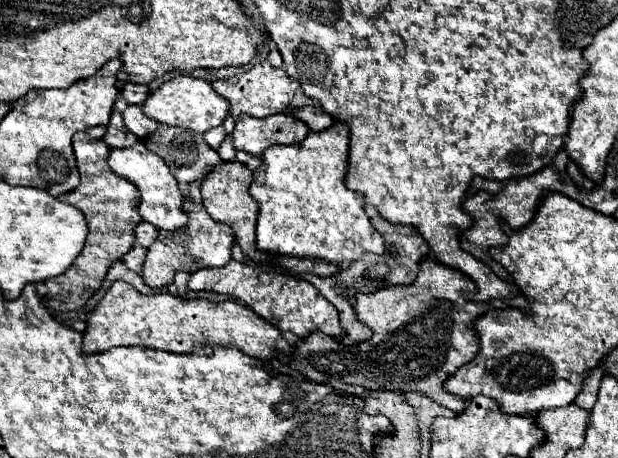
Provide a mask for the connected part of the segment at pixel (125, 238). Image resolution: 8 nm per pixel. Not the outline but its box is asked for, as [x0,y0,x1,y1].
[44,132,142,312]

